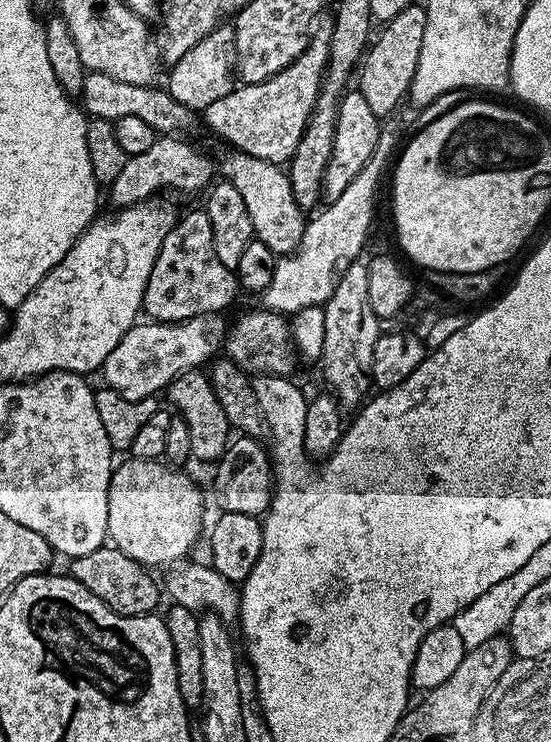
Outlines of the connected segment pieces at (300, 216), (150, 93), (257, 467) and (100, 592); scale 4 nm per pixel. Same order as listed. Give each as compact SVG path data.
M228 150L221 158L220 164L218 160L218 172L223 179L229 180L238 189L238 194L242 194L246 201L255 239L266 242L266 246L270 246L270 250L277 254L294 252L300 247L306 212L298 206L287 171L281 165L254 158L254 154Z
M88 72L84 78L82 93L82 108L89 117L106 118L115 122L118 118L126 118L130 114L133 118L142 118L146 126L150 126L158 134L180 134L183 128L192 124L194 112L191 108L176 101L163 87L134 86L130 82L118 82L118 78L110 78L110 74Z
M243 434L237 435L224 451L215 465L216 477L212 480L212 496L216 499L217 509L220 512L233 512L234 514L250 514L260 518L268 511L272 504L272 494L274 491L274 465L270 459L270 452L267 447L260 445L259 439Z
M105 546L98 550L90 550L90 554L71 557L70 575L82 582L94 598L102 598L118 614L123 616L147 616L157 611L156 607L160 604L162 588L151 576L149 569L145 565L139 564L134 558L122 554L114 546Z

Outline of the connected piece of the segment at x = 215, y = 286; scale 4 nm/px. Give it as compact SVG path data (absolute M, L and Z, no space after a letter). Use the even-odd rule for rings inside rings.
M207 211L188 212L185 216L183 213L170 234L166 234L162 250L158 250L154 270L150 270L150 278L146 282L142 312L149 321L161 324L189 320L195 316L211 317L212 312L230 307L236 292L235 271L222 266L214 251L214 230L210 230Z

